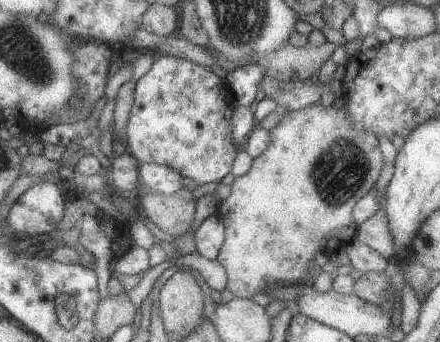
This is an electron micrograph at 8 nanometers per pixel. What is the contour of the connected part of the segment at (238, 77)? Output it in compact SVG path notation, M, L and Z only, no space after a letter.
M262 65L235 67L233 71L229 71L223 79L227 82L227 87L233 92L236 106L249 106L257 92L262 78L265 74L265 68Z

